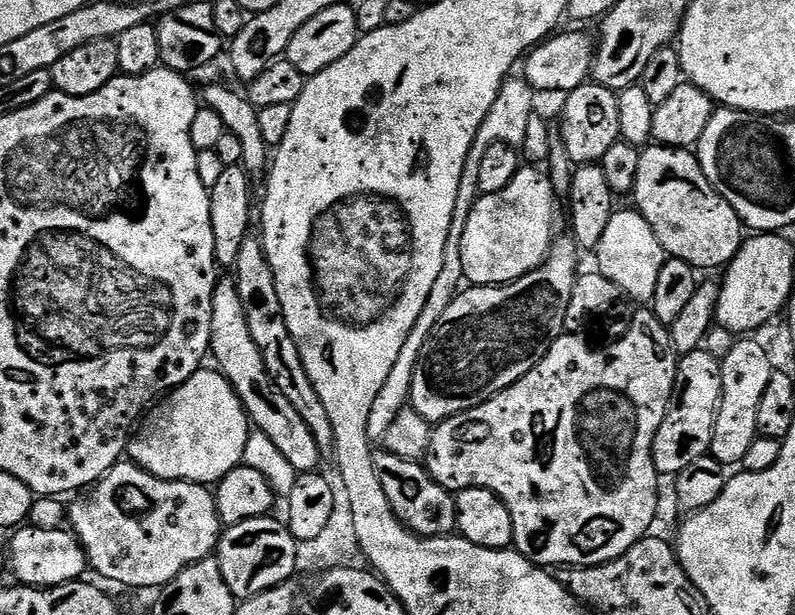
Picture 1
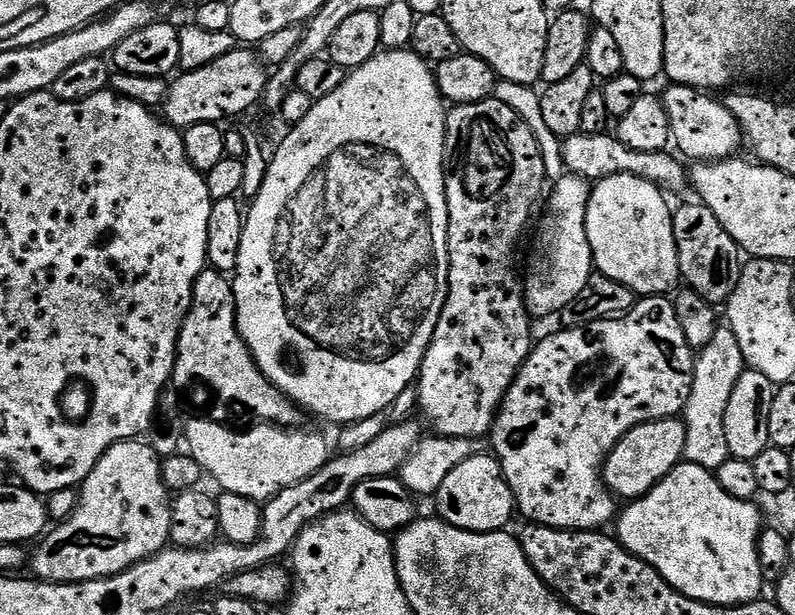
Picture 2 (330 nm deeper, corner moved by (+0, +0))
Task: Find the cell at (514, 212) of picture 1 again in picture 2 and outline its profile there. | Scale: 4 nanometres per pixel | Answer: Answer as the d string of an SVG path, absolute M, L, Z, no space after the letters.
M566 174L551 185L548 209L540 220L540 233L536 236L536 253L523 281L524 301L528 303L528 311L533 317L563 313L574 298L582 294L586 282L594 274L592 251L586 234L589 195L589 181L582 176Z

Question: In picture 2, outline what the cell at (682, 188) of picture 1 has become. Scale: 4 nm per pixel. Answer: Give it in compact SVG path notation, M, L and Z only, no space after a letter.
M577 134L567 137L563 141L563 146L564 161L568 172L573 176L582 176L589 182L605 180L614 174L634 174L638 178L648 180L668 194L680 192L684 187L687 189L690 184L689 173L679 164L681 161L675 155L673 155L674 157L668 156L667 151L639 152L638 150L630 150L630 146L626 146L612 134L603 136Z

